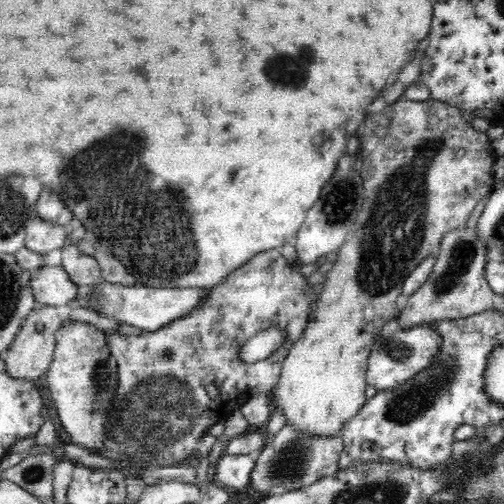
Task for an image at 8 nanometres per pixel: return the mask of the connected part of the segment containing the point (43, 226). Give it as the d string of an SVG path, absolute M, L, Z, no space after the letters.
M40 216L26 224L26 248L40 256L46 256L52 250L62 250L66 246L66 238L62 224L54 224Z

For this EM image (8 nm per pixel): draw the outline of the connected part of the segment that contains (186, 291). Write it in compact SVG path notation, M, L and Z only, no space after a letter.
M100 282L96 286L96 294L104 296L104 304L100 308L100 314L104 318L112 318L118 324L126 322L142 332L160 332L162 328L186 318L192 314L198 306L202 306L210 298L212 288L148 288L148 286L120 286L110 282Z

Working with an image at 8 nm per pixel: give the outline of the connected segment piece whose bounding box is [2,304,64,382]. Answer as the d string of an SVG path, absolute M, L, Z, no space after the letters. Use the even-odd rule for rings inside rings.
M36 306L30 314L28 314L28 320L26 320L26 324L22 326L22 330L18 332L18 336L16 336L16 340L10 344L10 348L4 352L4 362L6 362L6 368L8 368L8 372L10 372L10 376L14 376L14 378L26 378L26 380L32 380L32 382L36 382L36 380L40 380L46 372L48 372L48 368L50 368L50 364L52 364L52 360L54 360L54 352L56 352L56 332L62 328L62 324L64 324L64 320L60 320L60 316L58 316L58 310L54 308L54 306ZM38 322L42 322L44 324L44 330L42 332L38 332L36 330L36 324Z

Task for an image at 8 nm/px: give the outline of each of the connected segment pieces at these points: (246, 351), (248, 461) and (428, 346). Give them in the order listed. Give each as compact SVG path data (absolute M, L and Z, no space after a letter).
M268 328L258 330L254 336L250 336L238 350L238 362L240 364L256 364L266 358L272 358L272 354L278 354L282 346L288 342L288 332L284 328Z
M258 452L254 456L226 456L222 454L212 478L224 488L244 488L252 484L252 472L256 468Z
M416 324L416 326L400 328L388 338L380 334L370 348L368 366L366 366L366 382L374 386L378 392L390 392L390 390L396 390L398 386L404 386L406 380L410 380L414 374L426 370L432 364L436 352L440 350L440 344L442 344L442 338L438 336L434 326Z

